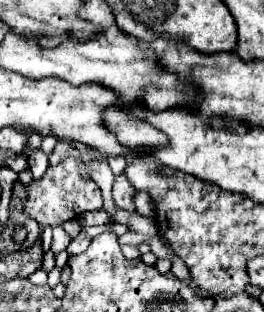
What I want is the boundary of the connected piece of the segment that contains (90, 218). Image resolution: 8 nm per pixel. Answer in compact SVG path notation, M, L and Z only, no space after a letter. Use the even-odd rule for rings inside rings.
M104 209L100 211L92 211L92 213L84 213L82 217L79 217L78 222L80 226L97 226L108 225L108 223L114 223L112 215L108 215Z

